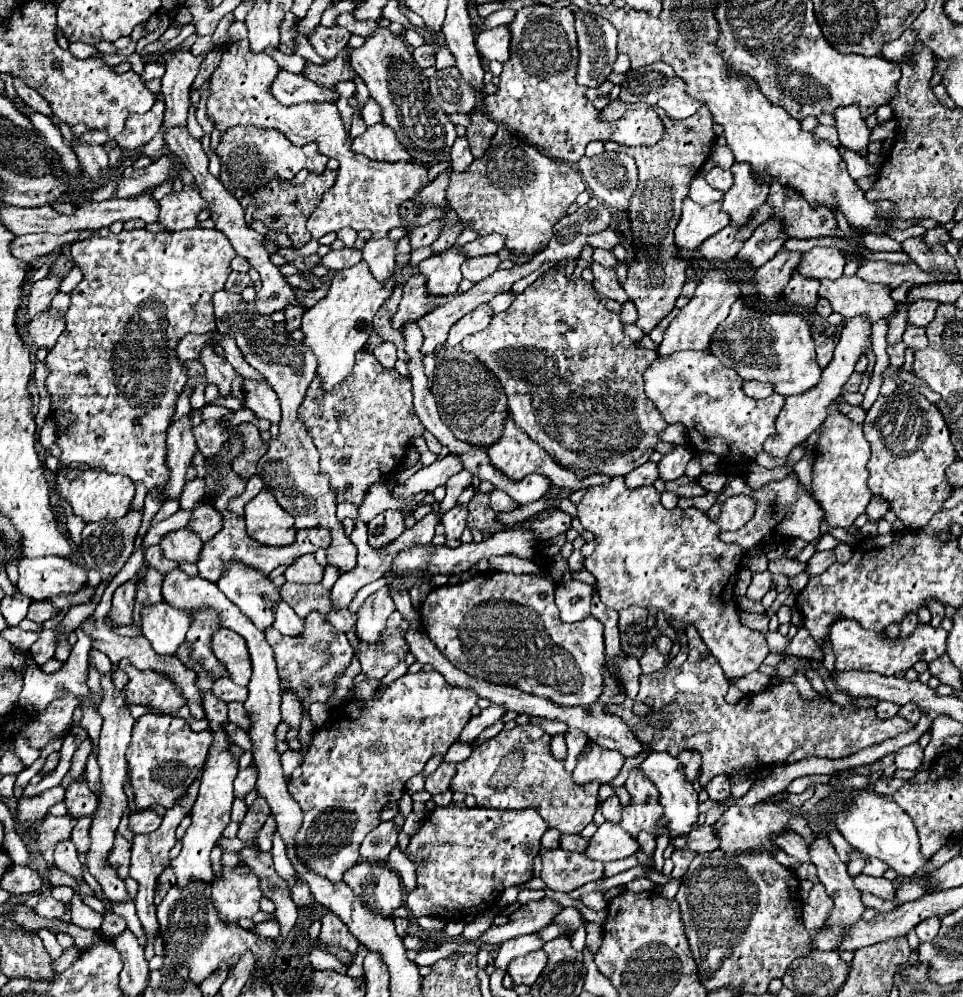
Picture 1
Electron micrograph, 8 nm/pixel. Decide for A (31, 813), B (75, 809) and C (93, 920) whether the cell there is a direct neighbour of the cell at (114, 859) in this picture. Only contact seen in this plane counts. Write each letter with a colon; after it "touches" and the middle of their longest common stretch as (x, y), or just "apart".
A: apart
B: apart
C: apart

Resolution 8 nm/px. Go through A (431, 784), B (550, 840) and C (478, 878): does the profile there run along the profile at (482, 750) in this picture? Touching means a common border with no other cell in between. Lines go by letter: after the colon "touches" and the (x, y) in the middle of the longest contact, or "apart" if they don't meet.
A: touches (453, 775)
B: touches (556, 829)
C: touches (517, 809)

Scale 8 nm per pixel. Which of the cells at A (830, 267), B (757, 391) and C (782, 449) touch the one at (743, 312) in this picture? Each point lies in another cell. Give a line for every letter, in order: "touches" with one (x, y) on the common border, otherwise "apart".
A: apart
B: touches (765, 381)
C: touches (807, 389)

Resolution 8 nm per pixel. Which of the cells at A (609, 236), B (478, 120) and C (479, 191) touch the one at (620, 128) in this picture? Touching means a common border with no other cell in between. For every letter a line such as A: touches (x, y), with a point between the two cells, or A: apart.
A: apart
B: touches (489, 116)
C: touches (535, 147)

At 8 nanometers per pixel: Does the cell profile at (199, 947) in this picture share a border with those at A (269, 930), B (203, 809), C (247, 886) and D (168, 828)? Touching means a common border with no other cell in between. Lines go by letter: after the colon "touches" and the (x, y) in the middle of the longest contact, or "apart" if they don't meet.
A: touches (260, 937)
B: touches (192, 881)
C: touches (217, 910)
D: touches (157, 920)

